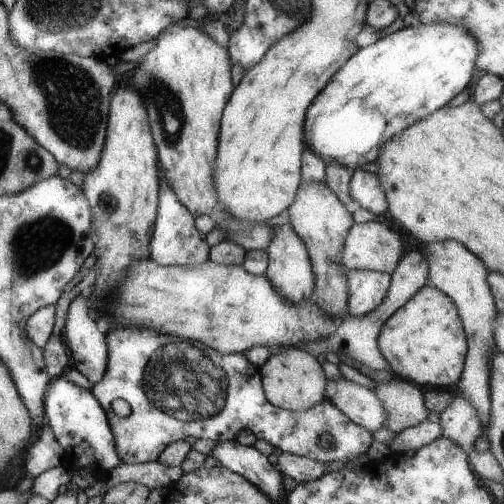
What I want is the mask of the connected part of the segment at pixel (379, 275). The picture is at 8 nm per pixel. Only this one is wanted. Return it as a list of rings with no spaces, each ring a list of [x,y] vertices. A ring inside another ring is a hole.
[[[350,269],[347,281],[347,314],[362,318],[382,304],[391,285],[391,274],[370,269]]]

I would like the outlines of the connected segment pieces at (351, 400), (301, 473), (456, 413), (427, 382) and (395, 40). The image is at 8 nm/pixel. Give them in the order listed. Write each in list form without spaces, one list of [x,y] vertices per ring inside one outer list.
[[[340,377],[327,381],[325,398],[367,431],[373,433],[383,427],[386,413],[372,389]]]
[[[290,453],[280,454],[276,466],[283,476],[290,476],[298,483],[313,481],[327,473],[324,463]]]
[[[460,395],[440,413],[441,436],[455,442],[466,454],[474,448],[474,442],[482,435],[483,425],[477,410]]]
[[[428,284],[386,319],[377,343],[392,375],[413,382],[420,388],[454,389],[468,350],[456,303],[444,291]]]
[[[410,20],[404,28],[358,49],[334,74],[324,90],[313,98],[307,108],[303,126],[305,148],[318,155],[327,166],[329,163],[338,163],[351,173],[369,162],[377,162],[382,146],[392,140],[396,132],[402,132],[414,122],[428,118],[466,89],[474,76],[478,53],[476,39],[465,28],[448,23]]]

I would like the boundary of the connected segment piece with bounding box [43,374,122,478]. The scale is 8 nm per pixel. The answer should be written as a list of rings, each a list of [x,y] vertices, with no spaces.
[[[63,374],[48,381],[43,399],[46,424],[65,452],[63,463],[70,471],[86,467],[95,476],[103,478],[109,470],[122,463],[106,413],[91,390],[77,386]]]

